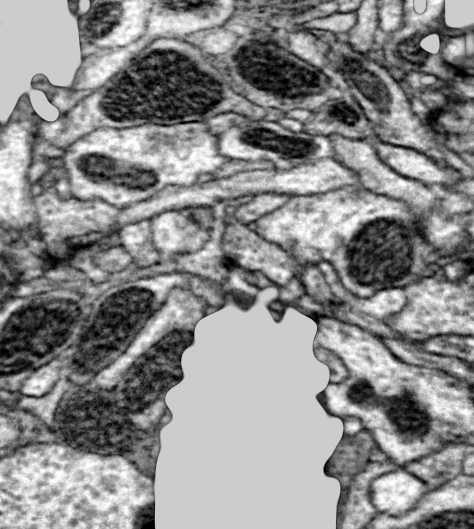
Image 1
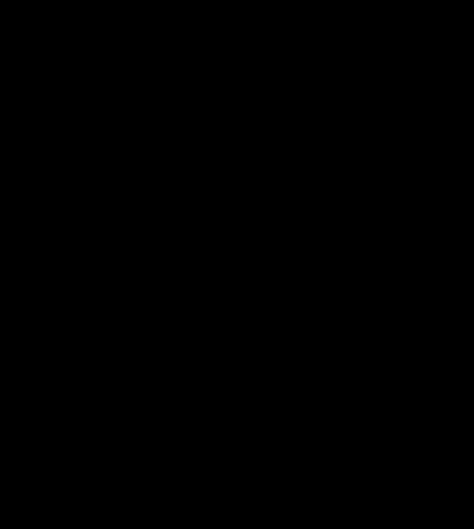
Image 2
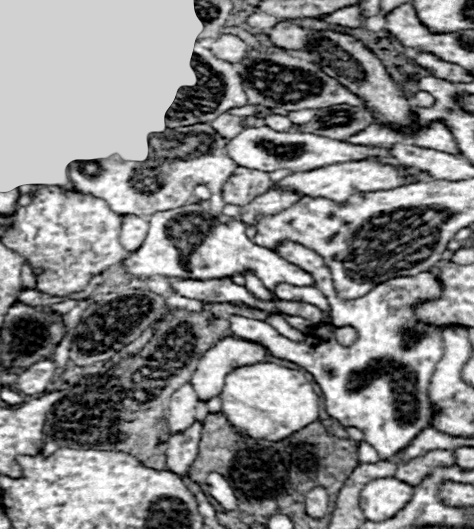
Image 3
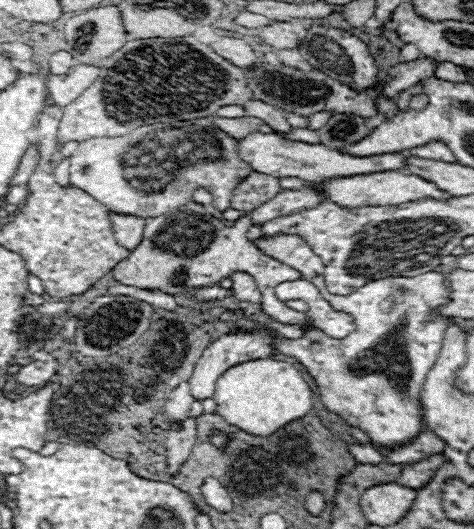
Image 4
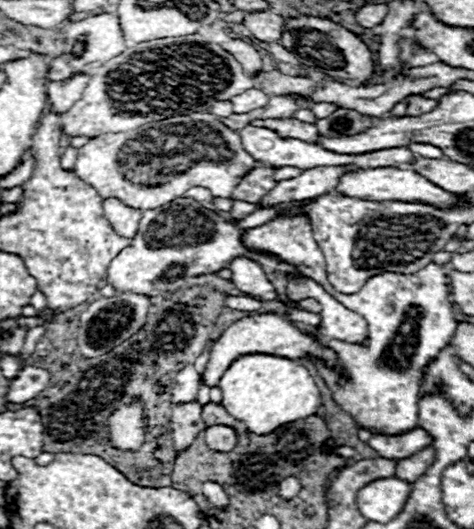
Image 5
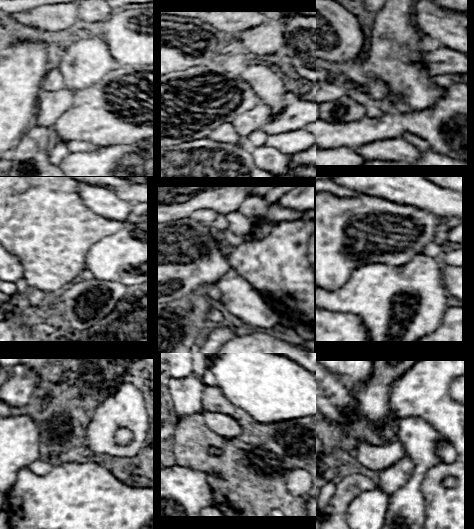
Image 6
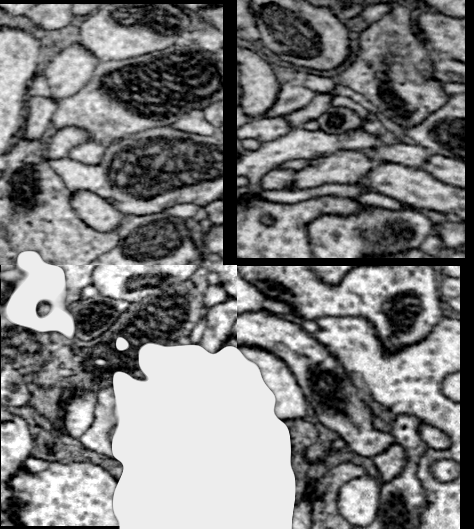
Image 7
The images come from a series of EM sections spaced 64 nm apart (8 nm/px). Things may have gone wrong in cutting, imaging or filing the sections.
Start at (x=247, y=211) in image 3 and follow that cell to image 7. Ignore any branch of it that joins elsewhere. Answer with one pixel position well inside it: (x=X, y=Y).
(x=344, y=166)

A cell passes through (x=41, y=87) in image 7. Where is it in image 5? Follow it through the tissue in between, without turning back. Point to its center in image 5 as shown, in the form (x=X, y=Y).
(x=60, y=70)

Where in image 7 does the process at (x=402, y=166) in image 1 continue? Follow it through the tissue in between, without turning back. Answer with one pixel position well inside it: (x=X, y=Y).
(x=456, y=172)

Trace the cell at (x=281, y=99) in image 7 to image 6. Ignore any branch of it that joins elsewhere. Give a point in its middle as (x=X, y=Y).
(x=296, y=117)

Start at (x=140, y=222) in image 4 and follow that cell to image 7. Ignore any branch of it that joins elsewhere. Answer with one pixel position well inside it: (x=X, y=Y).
(x=88, y=206)

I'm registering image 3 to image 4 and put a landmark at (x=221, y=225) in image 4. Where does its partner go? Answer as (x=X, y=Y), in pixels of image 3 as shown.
(x=218, y=222)

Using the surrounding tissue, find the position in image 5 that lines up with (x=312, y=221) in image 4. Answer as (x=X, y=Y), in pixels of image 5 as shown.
(x=314, y=211)

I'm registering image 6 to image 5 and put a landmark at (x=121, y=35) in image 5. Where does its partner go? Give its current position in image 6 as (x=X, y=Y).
(x=117, y=51)

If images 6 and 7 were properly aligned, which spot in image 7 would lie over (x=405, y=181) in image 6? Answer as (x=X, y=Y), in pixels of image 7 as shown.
(x=407, y=179)

